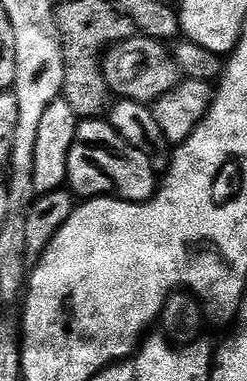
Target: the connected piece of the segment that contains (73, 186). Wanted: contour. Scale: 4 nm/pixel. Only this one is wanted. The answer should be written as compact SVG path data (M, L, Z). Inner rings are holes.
M84 119L80 121L75 133L73 147L69 152L66 164L68 189L81 200L104 197L107 193L107 180L113 188L112 193L126 202L147 202L157 189L157 172L147 156L139 149L133 148L111 126L110 121L98 119Z

